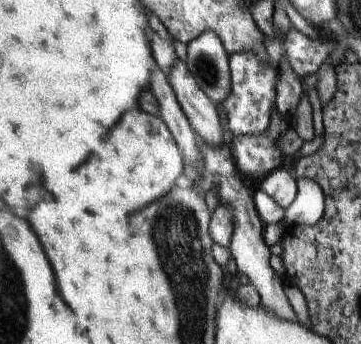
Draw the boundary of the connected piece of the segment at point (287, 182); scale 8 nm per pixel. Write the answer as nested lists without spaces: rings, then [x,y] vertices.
[[[284,165],[266,175],[259,183],[259,189],[273,197],[279,207],[287,209],[297,195],[296,179]]]

